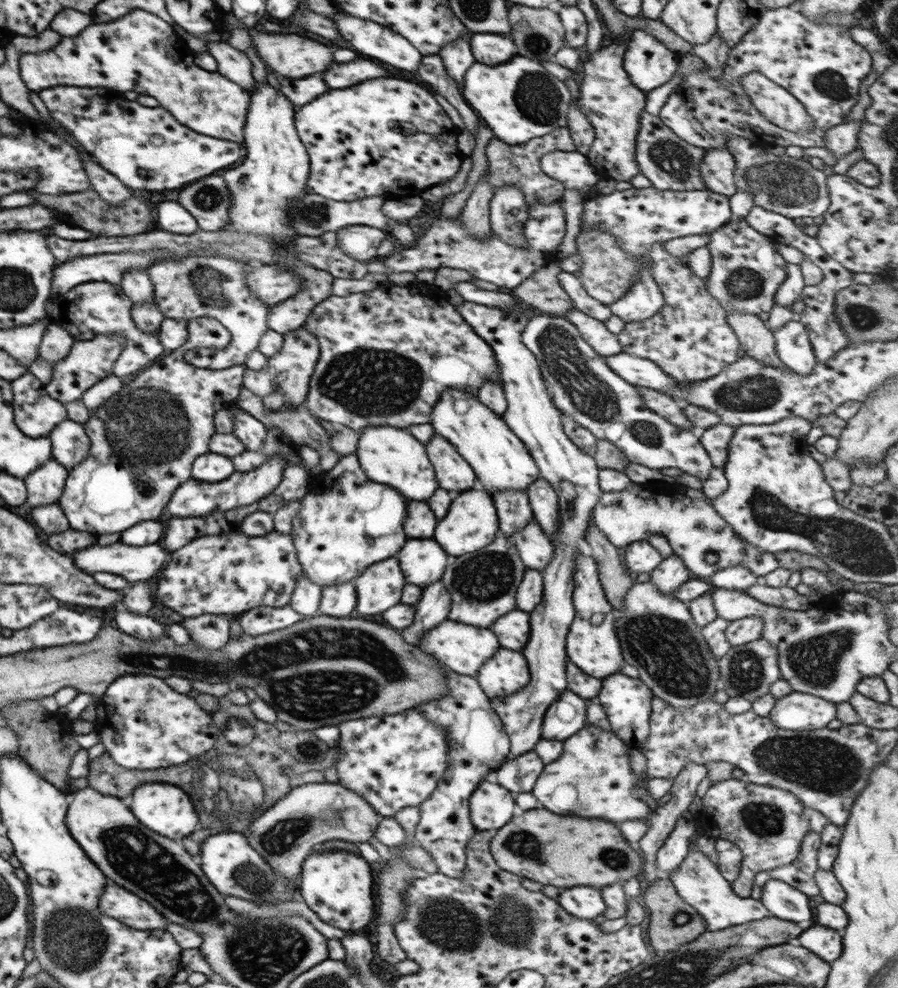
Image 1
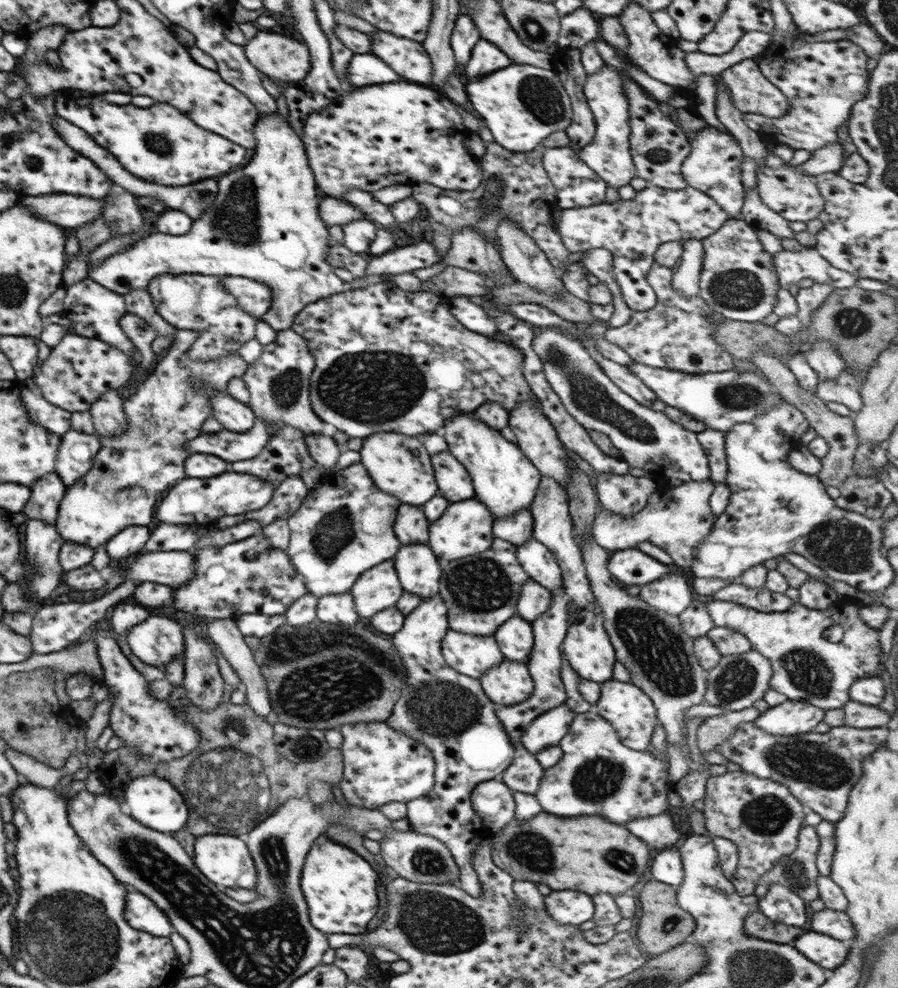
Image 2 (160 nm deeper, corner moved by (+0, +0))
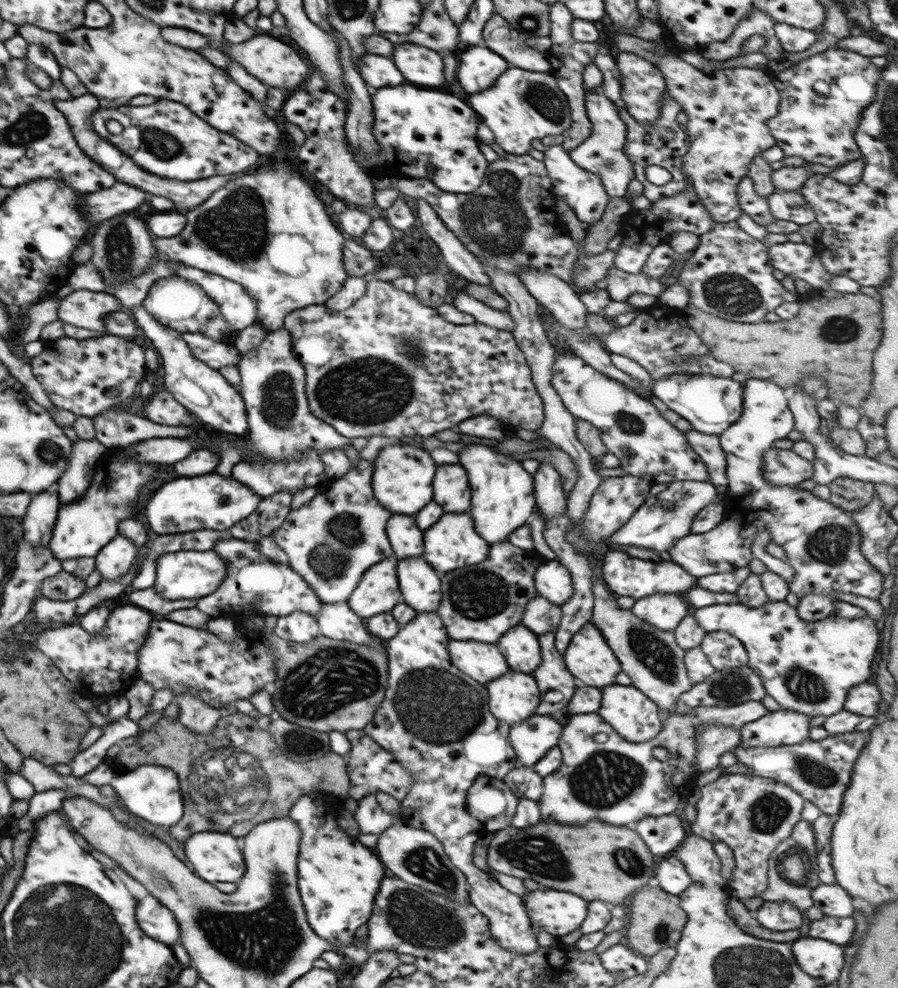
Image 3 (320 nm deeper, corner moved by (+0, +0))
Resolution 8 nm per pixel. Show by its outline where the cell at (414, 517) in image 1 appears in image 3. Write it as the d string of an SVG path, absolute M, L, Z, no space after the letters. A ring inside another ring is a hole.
M392 513L384 529L396 561L423 553L422 531L416 527L413 515Z

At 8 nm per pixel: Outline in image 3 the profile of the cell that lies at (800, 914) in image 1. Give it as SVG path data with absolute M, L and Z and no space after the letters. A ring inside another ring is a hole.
M788 900L763 901L755 912L755 920L763 928L773 932L798 929L801 926L801 912Z

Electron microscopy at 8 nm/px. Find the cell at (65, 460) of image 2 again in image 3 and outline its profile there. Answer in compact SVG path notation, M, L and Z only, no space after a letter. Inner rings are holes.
M78 439L72 442L72 451L67 468L55 482L60 505L81 498L89 486L95 467L107 448L95 439Z

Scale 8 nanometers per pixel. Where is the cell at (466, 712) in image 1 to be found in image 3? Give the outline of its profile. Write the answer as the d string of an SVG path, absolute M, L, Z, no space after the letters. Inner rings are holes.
M436 612L417 613L413 620L409 621L407 625L403 625L401 629L397 631L397 634L383 643L384 650L386 650L387 657L387 688L385 688L385 698L377 705L372 719L362 728L365 736L374 740L381 748L384 748L387 752L393 755L393 758L412 776L412 783L408 788L407 794L403 801L400 801L400 810L398 812L398 820L400 824L409 826L411 828L417 828L429 832L431 835L442 844L444 853L449 857L451 864L458 868L463 876L466 878L468 888L468 902L473 905L477 911L479 911L486 920L488 920L488 929L490 936L501 948L508 950L509 952L516 952L517 954L531 954L536 951L538 944L536 943L536 933L530 929L530 920L528 914L525 912L522 898L505 890L495 879L490 879L490 876L485 872L477 869L471 863L471 850L473 843L481 834L484 833L483 826L476 819L473 818L466 811L465 797L468 788L473 784L473 781L479 780L481 776L485 775L492 779L502 779L511 769L518 766L518 762L515 758L515 753L511 748L508 741L508 730L510 726L507 723L502 723L497 720L488 711L488 694L483 685L479 685L476 680L473 680L470 676L467 676L464 672L457 670L449 660L447 643L450 638L446 635L443 623L437 616Z

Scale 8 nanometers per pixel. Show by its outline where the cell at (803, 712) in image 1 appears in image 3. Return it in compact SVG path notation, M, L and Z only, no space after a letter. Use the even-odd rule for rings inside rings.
M785 708L769 711L740 728L739 743L753 748L797 744L808 738L810 718L810 715Z

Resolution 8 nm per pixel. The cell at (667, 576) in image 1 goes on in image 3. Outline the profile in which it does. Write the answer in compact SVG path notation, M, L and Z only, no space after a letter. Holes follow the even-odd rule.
M656 593L635 600L629 609L635 617L645 621L658 631L673 631L677 624L688 614L691 606L684 599L684 594L679 593Z

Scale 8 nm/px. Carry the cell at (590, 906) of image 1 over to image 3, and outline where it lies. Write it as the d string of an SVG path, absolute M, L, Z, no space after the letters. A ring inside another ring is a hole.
M539 888L527 891L522 898L525 912L530 920L530 929L537 933L540 930L548 932L551 936L559 938L579 928L587 914L588 902L571 892L561 892L557 889Z

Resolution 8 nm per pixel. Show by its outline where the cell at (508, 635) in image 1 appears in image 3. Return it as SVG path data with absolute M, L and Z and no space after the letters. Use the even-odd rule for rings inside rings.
M521 624L509 628L495 643L509 670L531 674L541 662L537 635Z

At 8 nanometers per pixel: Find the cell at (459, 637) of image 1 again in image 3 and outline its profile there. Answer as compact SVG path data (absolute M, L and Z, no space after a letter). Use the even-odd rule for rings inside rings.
M449 639L447 650L450 663L479 685L485 686L489 680L503 676L509 670L495 643Z

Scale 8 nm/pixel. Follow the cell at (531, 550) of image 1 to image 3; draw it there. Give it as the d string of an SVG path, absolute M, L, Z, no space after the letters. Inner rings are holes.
M544 557L533 572L536 595L551 604L561 605L573 593L572 582L567 571L554 557Z

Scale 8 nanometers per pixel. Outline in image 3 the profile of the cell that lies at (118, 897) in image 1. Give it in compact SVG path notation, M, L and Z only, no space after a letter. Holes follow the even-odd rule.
M152 896L138 900L135 907L135 920L145 936L170 946L180 938L175 917L168 908Z

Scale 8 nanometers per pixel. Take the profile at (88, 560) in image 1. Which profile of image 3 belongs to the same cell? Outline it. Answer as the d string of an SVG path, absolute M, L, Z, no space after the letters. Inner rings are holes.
M183 550L161 554L155 561L155 581L152 585L157 596L163 600L196 599L208 596L221 585L225 564L213 550Z

